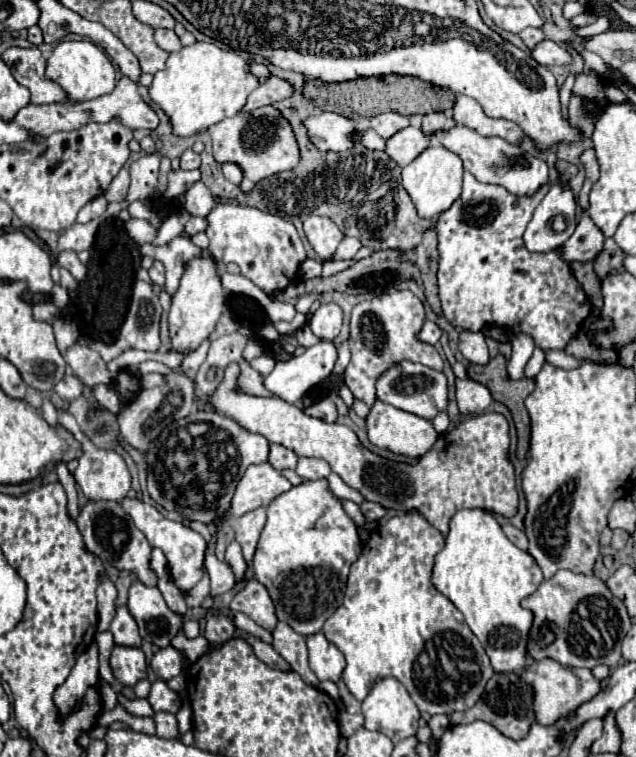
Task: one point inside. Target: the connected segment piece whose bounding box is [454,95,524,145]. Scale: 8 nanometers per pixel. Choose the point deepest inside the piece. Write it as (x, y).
(467, 111)

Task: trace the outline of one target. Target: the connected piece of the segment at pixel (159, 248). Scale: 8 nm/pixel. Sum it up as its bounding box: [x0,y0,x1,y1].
[140,235,202,295]

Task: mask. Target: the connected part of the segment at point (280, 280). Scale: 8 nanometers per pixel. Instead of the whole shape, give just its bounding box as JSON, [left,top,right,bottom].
[206,203,306,295]

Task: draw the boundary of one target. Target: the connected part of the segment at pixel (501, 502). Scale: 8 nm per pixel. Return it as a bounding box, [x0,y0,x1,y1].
[204,363,518,535]

